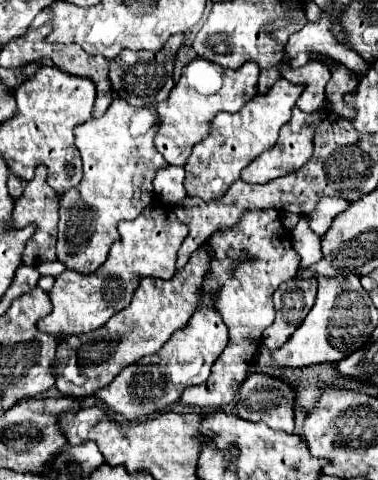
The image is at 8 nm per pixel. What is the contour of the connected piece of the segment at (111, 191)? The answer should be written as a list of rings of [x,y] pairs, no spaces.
[[[113,99],[111,107],[101,117],[91,117],[75,129],[75,145],[83,159],[83,179],[77,187],[67,189],[61,195],[59,207],[59,235],[57,235],[57,259],[67,267],[81,273],[93,273],[109,253],[109,247],[119,241],[117,223],[135,219],[153,201],[153,177],[169,163],[159,155],[153,145],[153,135],[159,125],[155,107],[133,107],[125,99]]]

